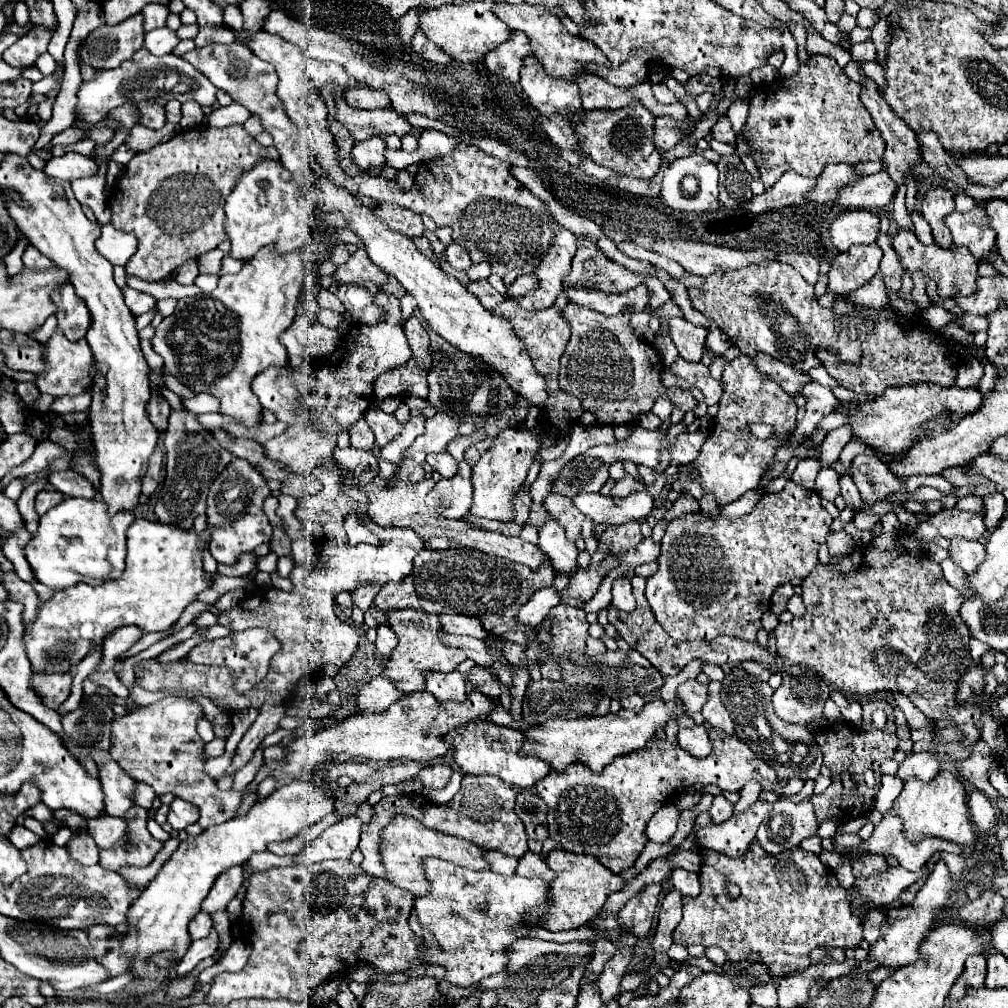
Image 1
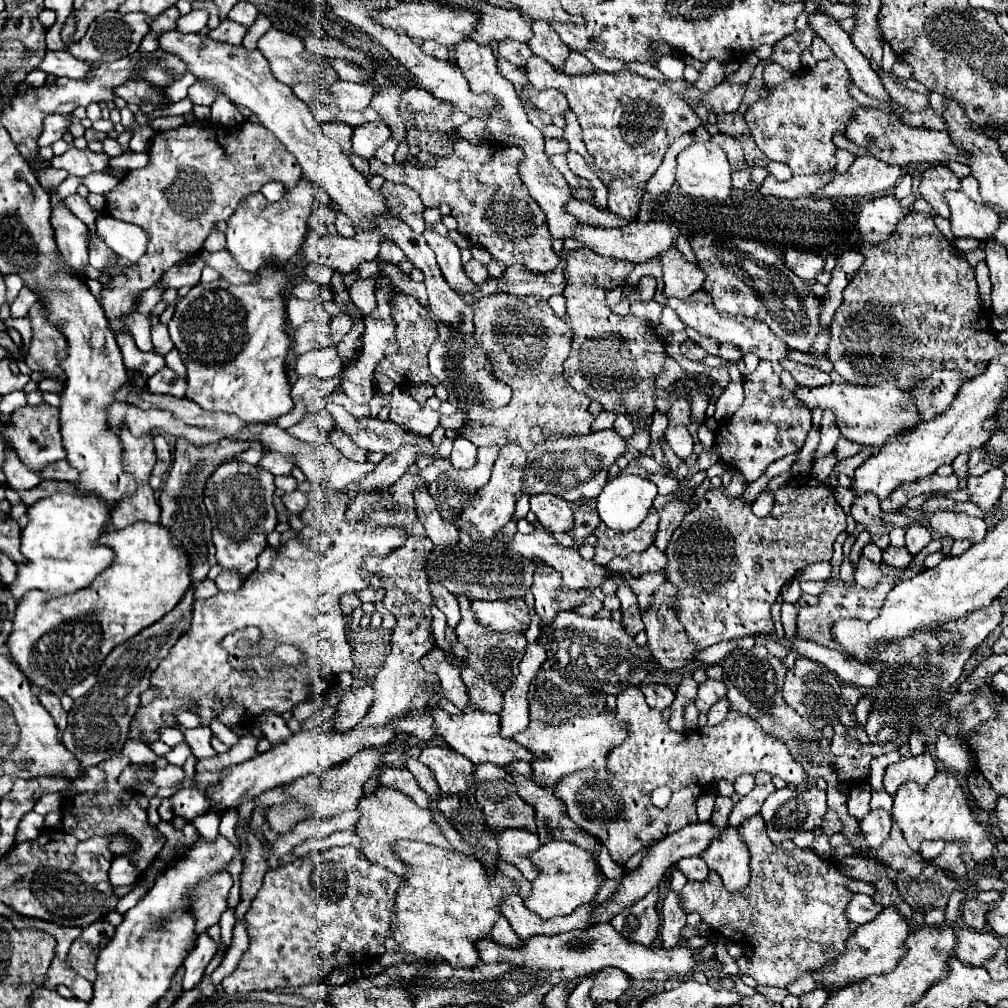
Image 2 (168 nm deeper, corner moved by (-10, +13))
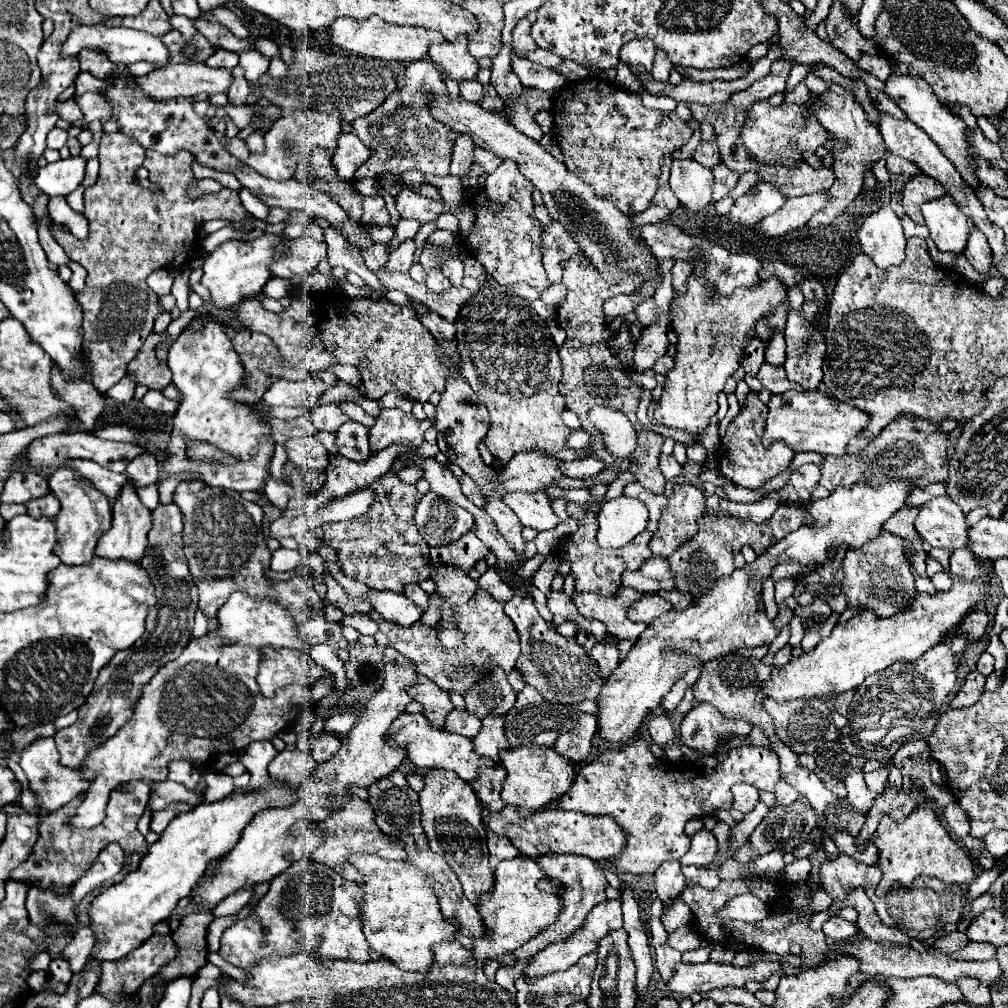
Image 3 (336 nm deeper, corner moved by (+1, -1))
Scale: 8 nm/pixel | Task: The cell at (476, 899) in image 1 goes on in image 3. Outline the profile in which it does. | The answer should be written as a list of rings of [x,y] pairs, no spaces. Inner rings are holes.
[[[356,853],[350,855],[348,861],[362,875],[362,881],[358,883],[364,893],[360,919],[370,949],[384,959],[390,959],[404,971],[426,973],[432,965],[432,945],[448,939],[454,941],[454,935],[458,931],[456,925],[444,921],[432,889],[432,881],[412,865],[406,865],[402,861],[388,861],[378,855]]]

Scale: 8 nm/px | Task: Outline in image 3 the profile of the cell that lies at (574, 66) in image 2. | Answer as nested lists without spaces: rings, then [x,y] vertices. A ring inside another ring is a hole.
[[[516,55],[512,57],[512,69],[520,77],[520,81],[522,81],[524,87],[542,89],[542,91],[548,91],[548,93],[560,91],[566,85],[566,81],[568,81],[564,75],[556,73],[554,69],[530,63],[528,59],[516,57]]]

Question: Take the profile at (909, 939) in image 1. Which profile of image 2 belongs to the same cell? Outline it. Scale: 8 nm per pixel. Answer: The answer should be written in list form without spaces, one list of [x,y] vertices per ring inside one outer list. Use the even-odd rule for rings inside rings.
[[[883,909],[871,923],[859,925],[857,931],[849,937],[843,953],[833,957],[833,969],[827,973],[813,973],[815,983],[823,983],[823,987],[835,983],[843,987],[847,981],[863,981],[869,975],[891,973],[899,959],[905,955],[905,941],[909,937],[909,923],[897,909]]]

